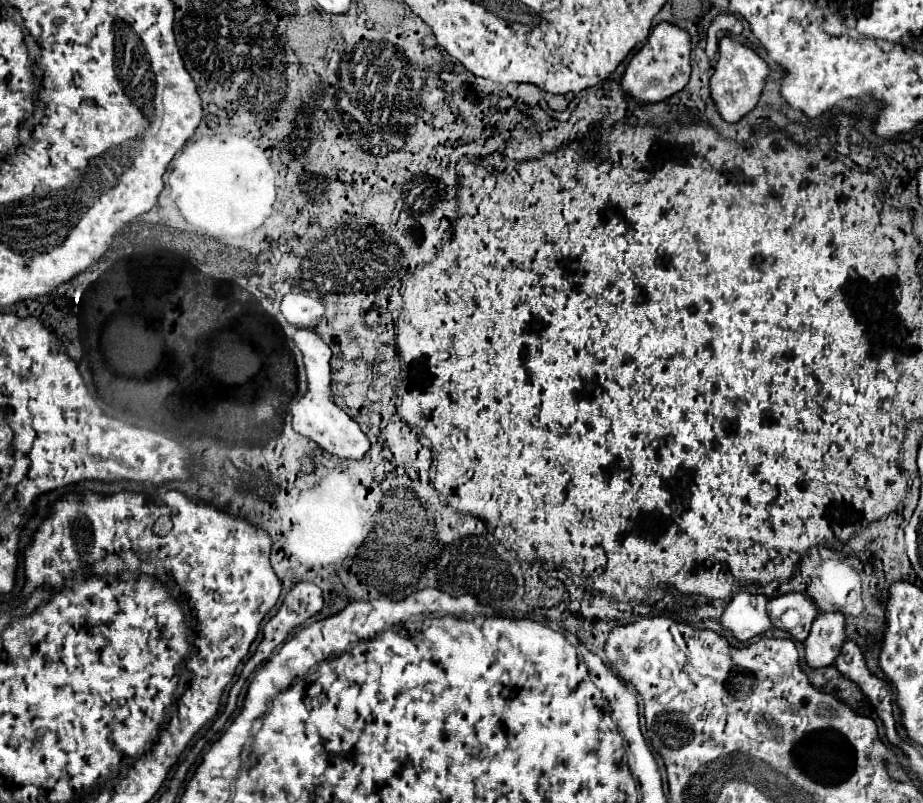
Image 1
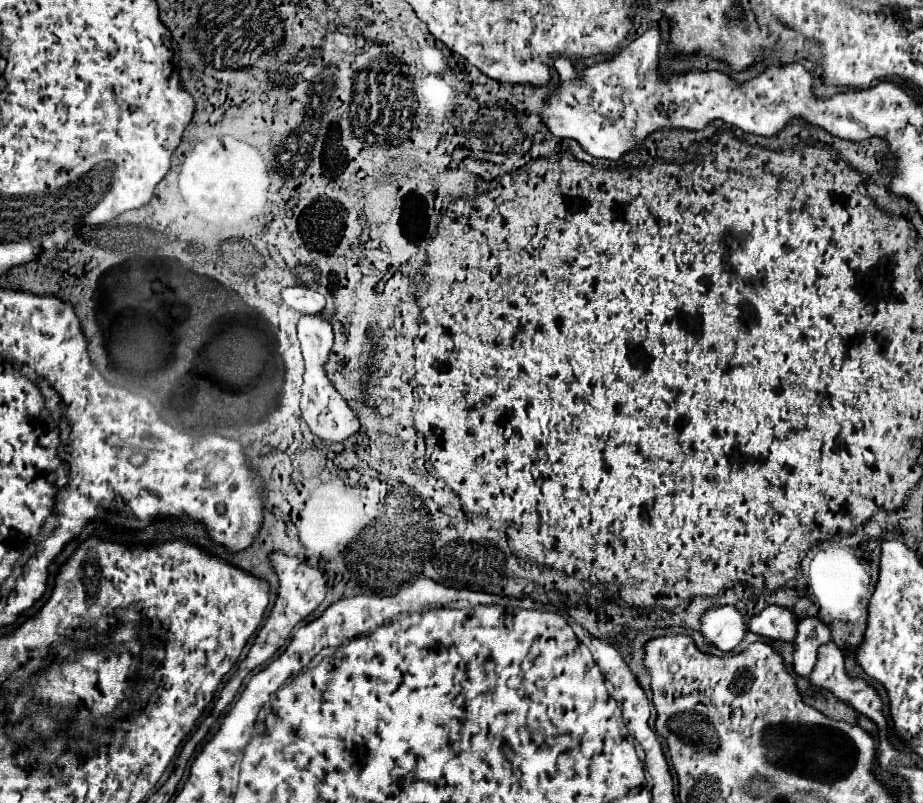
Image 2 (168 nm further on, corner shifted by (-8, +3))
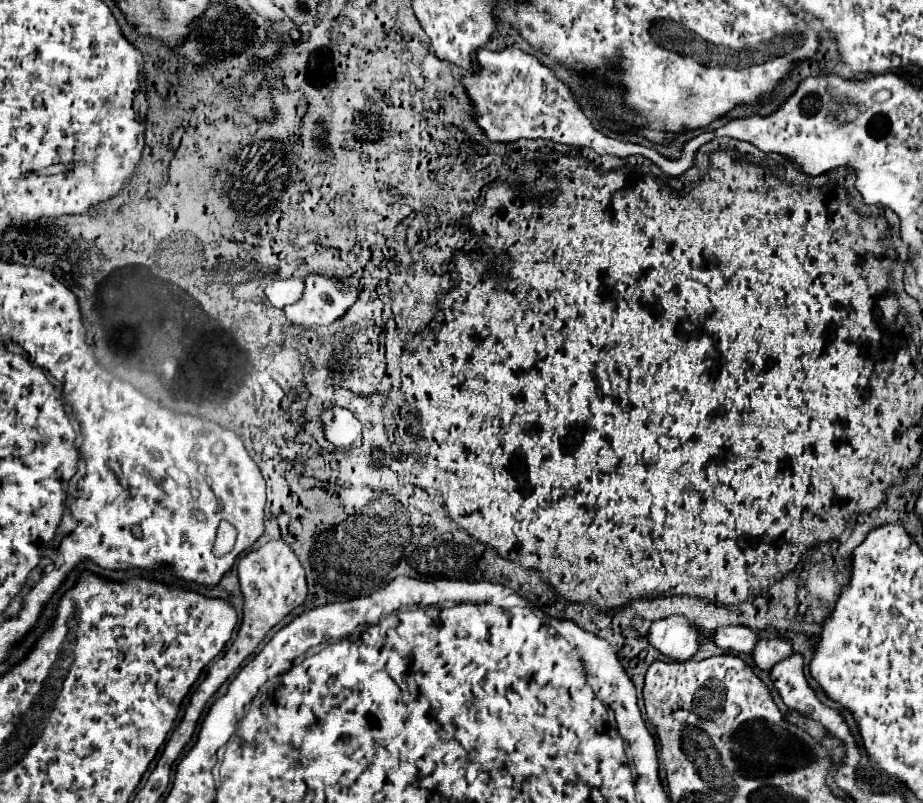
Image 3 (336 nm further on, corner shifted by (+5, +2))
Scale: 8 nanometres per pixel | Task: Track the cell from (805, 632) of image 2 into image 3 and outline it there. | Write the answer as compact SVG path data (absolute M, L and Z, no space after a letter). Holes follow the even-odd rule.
M781 638L759 640L753 648L753 662L759 670L771 670L773 664L777 664L779 660L785 660L791 654L793 654L791 644Z

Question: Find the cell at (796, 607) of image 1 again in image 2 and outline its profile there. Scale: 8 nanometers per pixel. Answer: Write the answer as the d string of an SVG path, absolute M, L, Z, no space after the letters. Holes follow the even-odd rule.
M768 605L762 613L758 613L750 621L750 631L764 635L768 639L794 641L796 623L798 623L798 617L792 609L780 607L780 605Z

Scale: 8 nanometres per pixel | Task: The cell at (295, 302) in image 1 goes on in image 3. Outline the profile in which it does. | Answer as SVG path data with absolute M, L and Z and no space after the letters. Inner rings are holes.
M285 278L285 280L273 280L265 288L265 296L269 302L277 308L283 308L287 304L293 304L303 294L303 280L299 278Z

